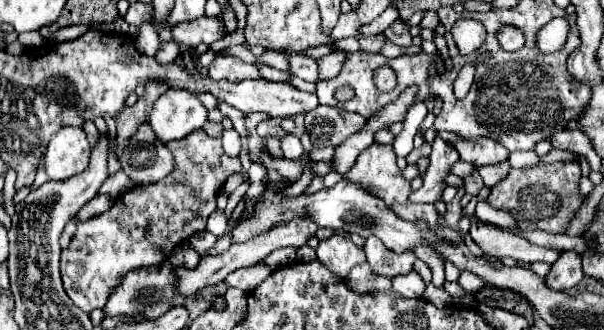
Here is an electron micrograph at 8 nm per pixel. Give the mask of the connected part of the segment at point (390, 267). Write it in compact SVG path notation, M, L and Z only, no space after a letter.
M368 237L364 243L364 253L366 261L370 263L372 271L382 275L382 277L396 277L396 275L406 275L414 267L414 253L394 253L382 245L376 237Z

